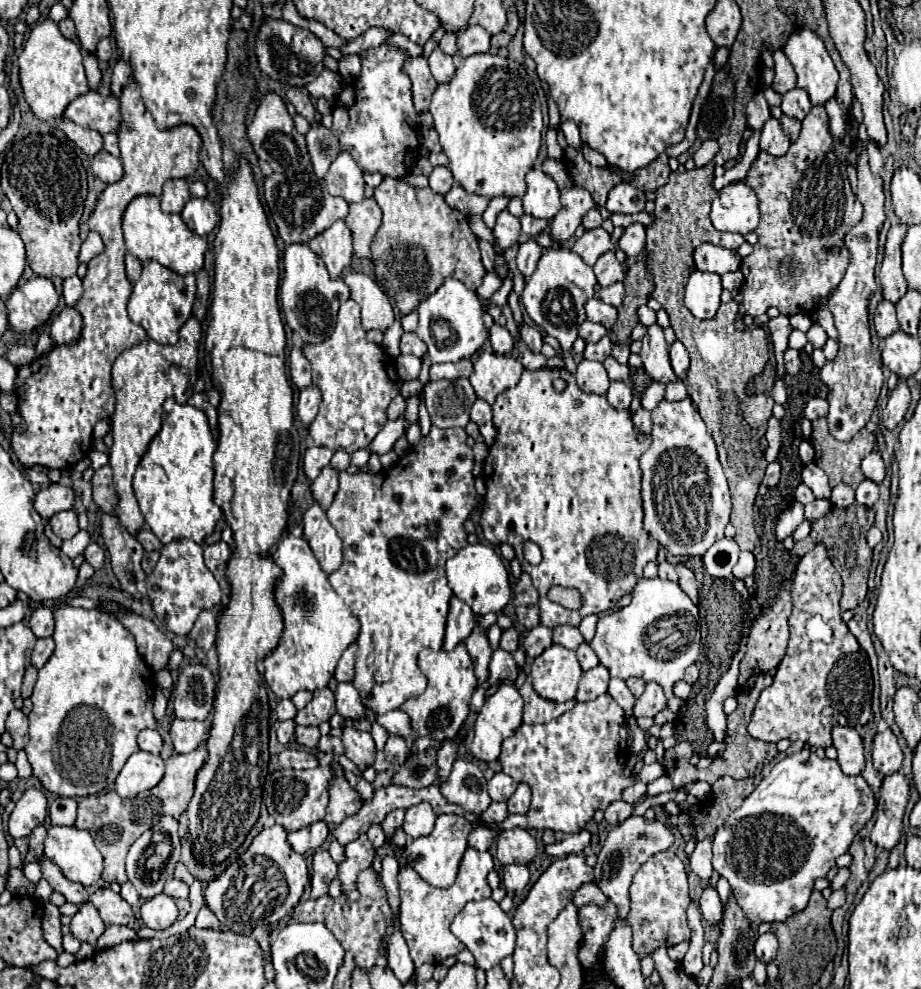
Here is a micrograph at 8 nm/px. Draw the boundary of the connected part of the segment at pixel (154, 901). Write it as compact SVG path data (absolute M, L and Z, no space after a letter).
M160 893L142 905L142 921L150 929L168 929L178 919L178 909L172 897Z

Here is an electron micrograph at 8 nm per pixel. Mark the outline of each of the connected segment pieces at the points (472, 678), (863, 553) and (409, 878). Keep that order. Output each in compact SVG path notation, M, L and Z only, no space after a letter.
M464 643L456 645L452 651L432 651L432 649L422 649L418 655L418 665L428 677L428 687L422 695L408 699L400 709L410 715L412 727L420 737L430 737L430 739L452 739L458 735L464 719L468 717L468 705L470 697L476 689L476 675L474 675L474 665L468 655L468 649Z
M856 502L844 509L832 507L828 511L828 515L824 515L816 523L812 523L810 535L804 541L798 541L790 551L790 555L802 557L808 551L812 551L812 547L816 547L816 543L824 543L830 561L834 563L836 571L840 573L842 581L844 581L844 593L842 593L840 599L841 612L845 612L846 609L856 609L858 603L862 603L864 597L866 597L868 571L870 571L870 565L872 565L872 548L867 543L866 535L874 521L875 511Z
M472 847L466 849L458 877L454 885L448 889L438 889L428 883L424 883L412 869L402 867L398 873L398 885L400 885L400 927L404 933L404 939L410 947L410 957L414 959L414 965L420 967L422 963L440 963L450 955L456 955L464 949L464 945L452 935L450 923L452 919L462 911L462 907L468 901L486 899L490 897L490 887L486 881L486 875L494 869L494 859L490 853L480 853Z

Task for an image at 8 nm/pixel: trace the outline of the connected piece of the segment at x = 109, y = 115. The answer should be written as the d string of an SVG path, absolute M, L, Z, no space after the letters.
M90 91L80 99L74 99L68 105L68 111L64 111L64 117L72 119L80 127L86 125L90 129L96 129L100 131L100 135L118 133L122 127L120 101L114 95L102 97L96 91Z

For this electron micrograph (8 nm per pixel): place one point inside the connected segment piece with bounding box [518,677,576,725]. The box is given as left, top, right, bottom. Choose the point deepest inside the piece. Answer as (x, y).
(536, 710)

